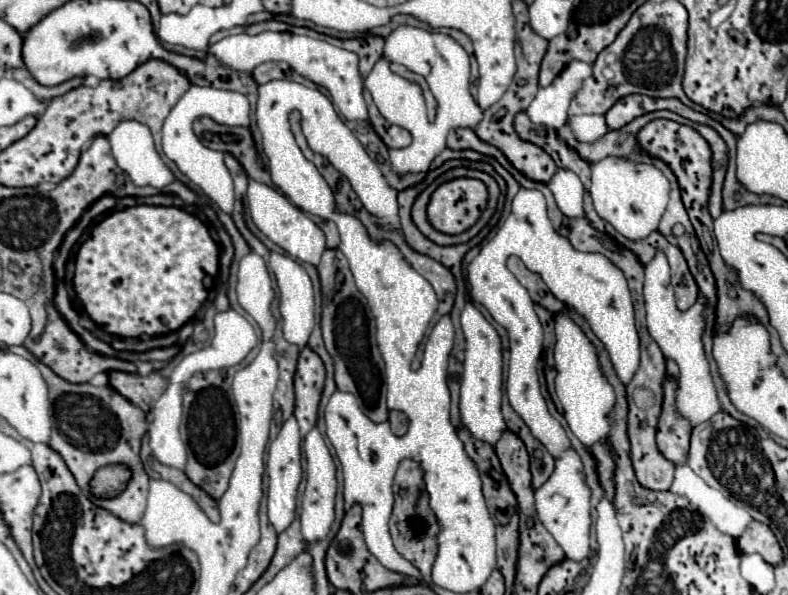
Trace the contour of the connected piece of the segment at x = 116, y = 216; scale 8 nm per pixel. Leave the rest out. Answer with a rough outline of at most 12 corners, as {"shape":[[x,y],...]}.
{"shape":[[175,206],[81,244],[73,286],[115,336],[179,330],[219,248]]}

